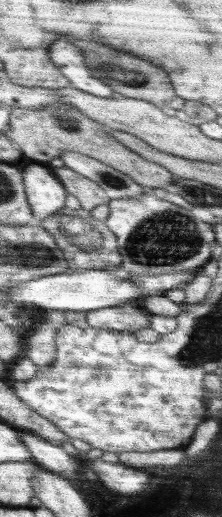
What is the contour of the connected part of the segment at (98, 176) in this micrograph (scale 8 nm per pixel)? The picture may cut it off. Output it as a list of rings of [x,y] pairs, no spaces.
[[[75,151],[62,152],[58,157],[64,167],[97,183],[111,199],[133,198],[144,194],[144,186],[138,185],[128,175],[97,159]]]

